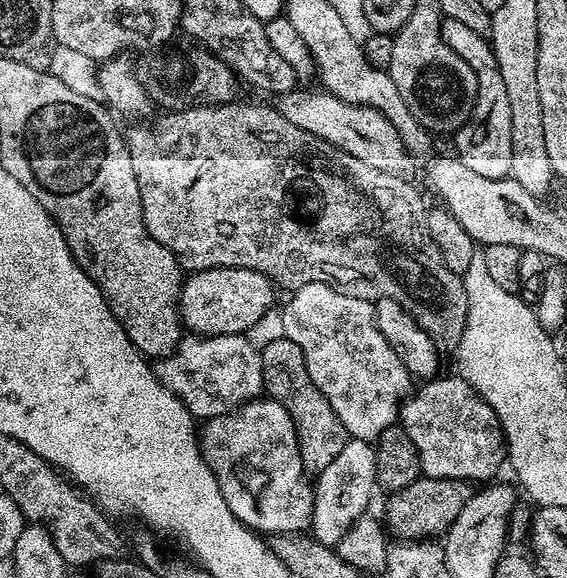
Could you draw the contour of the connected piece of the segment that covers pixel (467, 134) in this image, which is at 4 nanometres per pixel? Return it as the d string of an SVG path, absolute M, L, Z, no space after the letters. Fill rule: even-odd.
M444 18L443 37L457 53L475 71L479 82L478 98L483 99L489 106L495 107L499 103L499 111L472 110L471 118L465 126L454 132L457 157L466 167L473 169L473 173L490 179L506 179L511 174L513 161L513 121L509 114L509 93L505 91L505 81L501 79L499 66L495 60L495 53L490 42L480 32L469 29L469 25L461 25L461 21Z

